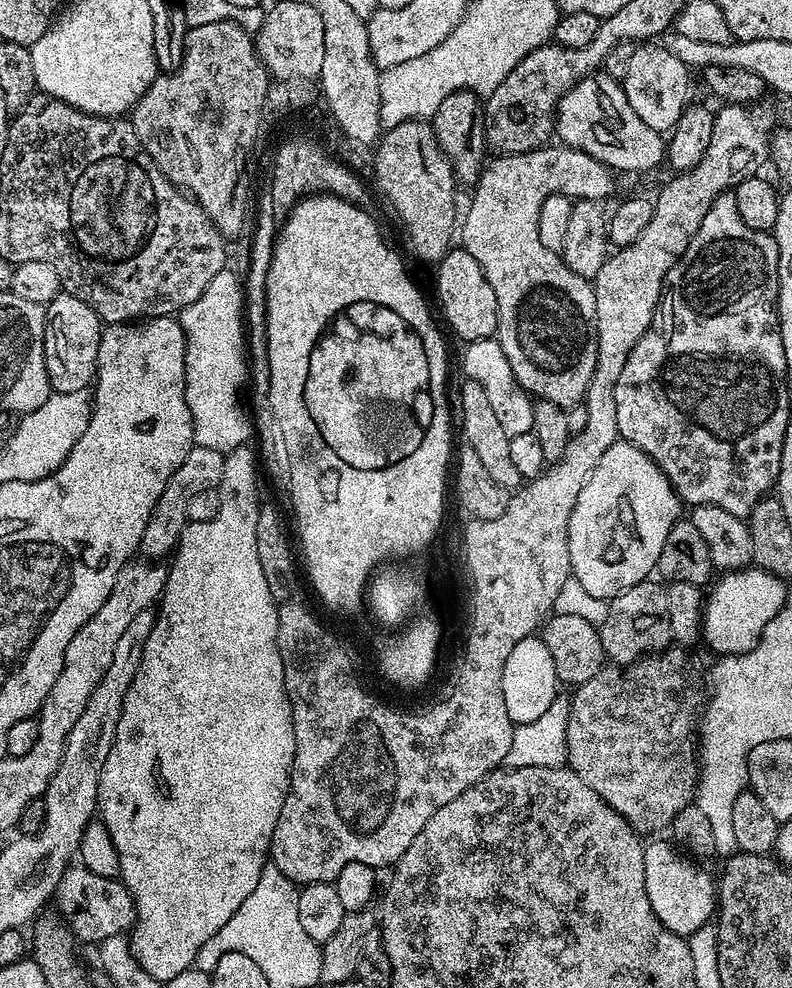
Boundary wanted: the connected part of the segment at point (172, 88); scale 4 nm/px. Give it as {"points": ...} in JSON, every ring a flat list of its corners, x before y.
{"points":[[218,21,207,23,206,26,189,27,188,35,184,38,184,57,179,68,174,72,157,75,155,82,146,90,146,94,142,94,142,98,138,98,130,113,132,125,146,154,150,154,152,161,164,171,168,181,191,196,198,206,202,206,202,210,206,210,210,222,214,224,221,237,238,235,244,228,244,219,248,216,248,180,244,177,244,171,248,168,248,155,251,154,252,147,256,144,256,135,260,132,260,126,262,127,264,99,270,91,268,80,270,81,270,73,256,54,253,37,235,21]]}

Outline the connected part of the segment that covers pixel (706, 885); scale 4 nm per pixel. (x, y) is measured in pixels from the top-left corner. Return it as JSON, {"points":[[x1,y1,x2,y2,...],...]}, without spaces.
{"points":[[665,840,644,844,646,894,650,898,652,913,658,918,658,922,662,922,666,930,689,938,713,919,718,904,718,886,714,876,706,869,699,868,695,859,689,858]]}

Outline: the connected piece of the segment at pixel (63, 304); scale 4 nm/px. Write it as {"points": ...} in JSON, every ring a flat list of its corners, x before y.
{"points":[[63,290,45,307,44,317,44,357,50,386,53,393,71,392,74,388,72,372,92,374,96,371,102,321,95,310,82,302,82,298]]}

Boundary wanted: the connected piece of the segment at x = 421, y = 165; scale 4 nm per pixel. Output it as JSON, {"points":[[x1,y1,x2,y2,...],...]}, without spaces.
{"points":[[407,120,389,128,381,135,374,151,376,161,372,164,372,172,376,175,375,191,378,196,380,191,381,198,388,203,413,254,420,260,439,262,453,247,454,233,458,228,458,181,444,151,438,146,431,123,428,120]]}

